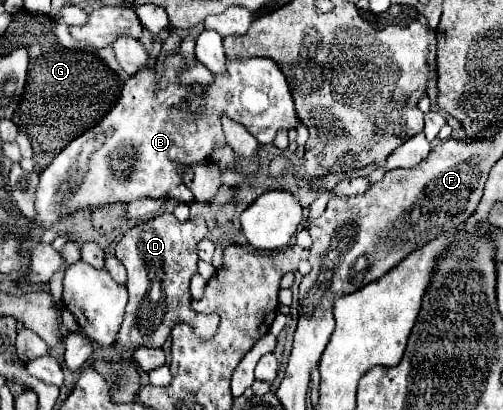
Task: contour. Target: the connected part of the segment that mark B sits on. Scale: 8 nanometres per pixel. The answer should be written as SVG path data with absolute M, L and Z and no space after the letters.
M180 49L176 53L164 57L164 67L160 73L160 81L156 79L156 67L142 67L136 75L122 83L122 91L114 107L104 115L100 125L84 131L80 137L72 139L68 147L64 147L58 157L40 173L40 183L36 189L36 217L30 221L32 229L50 229L62 217L72 215L76 211L108 207L114 203L132 203L140 197L150 199L176 199L182 203L194 203L192 191L184 185L178 167L192 167L204 161L210 161L212 151L216 147L226 145L222 133L222 115L232 121L240 121L258 141L272 143L280 129L298 127L300 119L294 111L294 101L286 83L284 73L272 59L230 59L226 61L226 73L214 75L210 85L204 85L202 93L196 91L194 85L180 85L178 75L186 67L184 55Z

